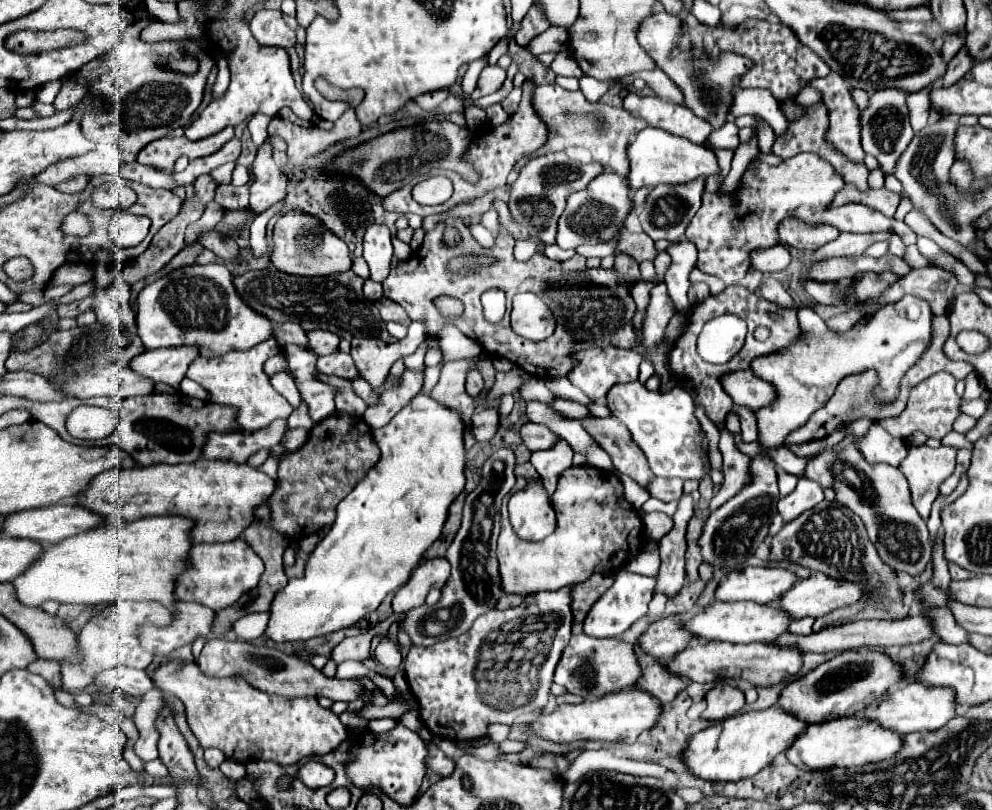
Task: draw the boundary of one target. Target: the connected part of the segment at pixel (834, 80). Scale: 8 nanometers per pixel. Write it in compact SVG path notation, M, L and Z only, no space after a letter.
M838 74L810 80L810 86L822 92L822 100L828 104L830 114L830 140L840 148L846 158L862 162L864 150L860 146L860 110L854 104L850 90Z

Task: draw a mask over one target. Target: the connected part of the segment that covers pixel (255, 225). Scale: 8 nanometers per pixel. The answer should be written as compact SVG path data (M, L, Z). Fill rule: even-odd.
M284 200L276 202L268 210L260 212L254 218L254 222L250 224L250 245L253 250L253 256L256 256L256 258L260 258L268 248L268 242L266 242L266 224L268 224L268 220L274 214L278 214L282 208L284 208Z

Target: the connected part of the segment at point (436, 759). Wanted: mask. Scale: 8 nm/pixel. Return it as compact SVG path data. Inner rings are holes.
M428 740L426 744L428 744L428 758L425 759L427 768L429 767L440 777L450 776L454 771L454 762L450 758L446 758L444 752L432 740Z

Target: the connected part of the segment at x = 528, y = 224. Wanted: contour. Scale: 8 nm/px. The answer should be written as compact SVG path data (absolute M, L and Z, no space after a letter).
M548 152L542 156L530 158L522 166L518 178L510 184L508 208L510 208L514 222L518 222L530 236L538 236L544 244L554 244L556 242L556 222L566 208L566 198L572 192L584 190L588 182L594 176L598 176L602 170L604 170L602 164L598 162L582 164L578 160L568 158L566 152Z

